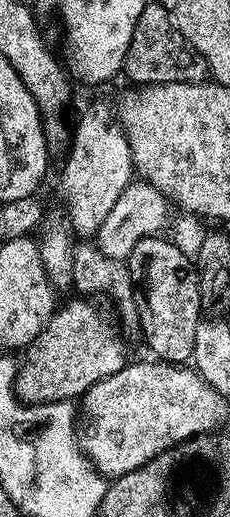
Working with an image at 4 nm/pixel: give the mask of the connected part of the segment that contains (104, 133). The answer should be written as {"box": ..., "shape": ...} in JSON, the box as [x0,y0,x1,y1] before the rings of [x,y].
{"box":[62,104,136,238],"shape":[[[98,104],[91,112],[86,112],[78,120],[74,130],[74,146],[70,150],[70,157],[66,160],[66,169],[62,172],[62,192],[66,195],[65,215],[70,218],[70,226],[82,238],[93,237],[100,230],[100,222],[108,218],[112,206],[124,194],[124,190],[135,179],[136,169],[130,149],[126,131],[116,119],[115,113],[106,104]]]}

